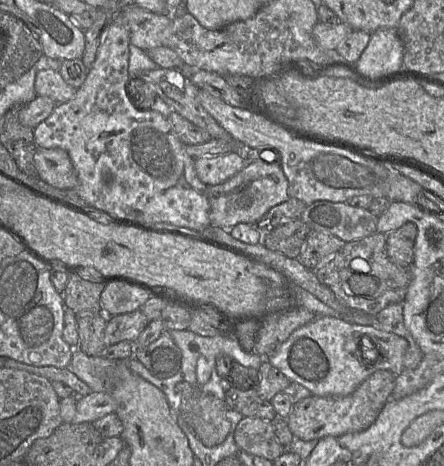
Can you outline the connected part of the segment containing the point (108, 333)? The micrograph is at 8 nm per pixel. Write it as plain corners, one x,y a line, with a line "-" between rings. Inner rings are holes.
140,309
126,314
107,316
104,331
105,347
121,341
134,342
148,322

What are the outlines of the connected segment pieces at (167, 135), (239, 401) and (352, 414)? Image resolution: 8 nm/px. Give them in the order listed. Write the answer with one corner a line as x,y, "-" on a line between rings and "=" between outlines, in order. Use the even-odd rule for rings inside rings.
120,12
107,28
104,39
98,48
96,59
91,68
89,68
88,75
82,86
77,89
75,96
71,100
57,104
51,115
33,129
34,141
38,148
60,148
68,153
78,177
78,183
74,190
88,206
104,210
125,223
136,223
138,225
162,224
167,228
170,225
172,227
184,227
195,232
201,232
210,225
210,204
206,196
207,186
199,180
194,167
194,159
187,154
185,150
186,145
176,136
168,118
153,109
139,110
130,101
127,94
127,84
130,80
128,73
129,44
130,31
127,25
125,25
125,20
=
230,387
225,393
228,409
240,413
243,417
260,418
272,422
276,412
269,401
262,400
256,389
239,390
=
377,370
350,395
321,397
310,395
295,403
286,421
292,435
303,441
320,440
324,437
340,437
368,429
377,419
391,398
396,376
387,370

